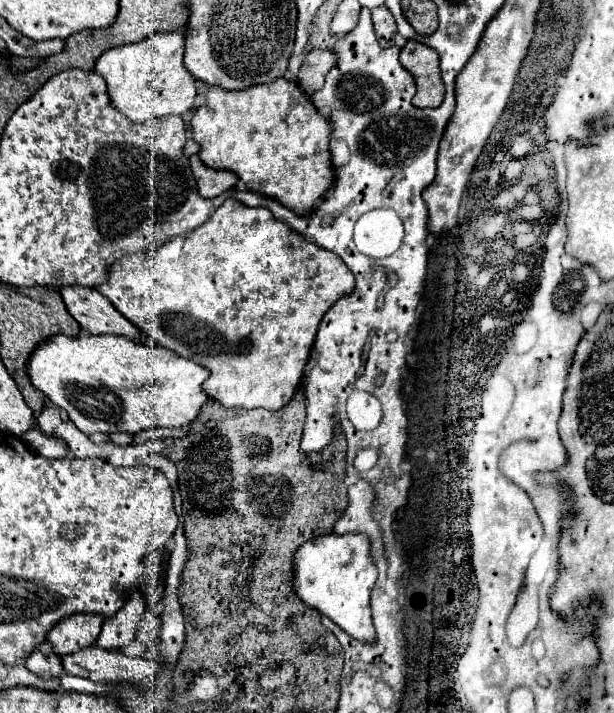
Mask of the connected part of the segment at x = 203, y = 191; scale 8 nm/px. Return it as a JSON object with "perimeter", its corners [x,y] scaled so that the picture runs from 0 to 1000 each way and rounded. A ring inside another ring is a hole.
{"perimeter":[[[319,216],[309,222],[309,233],[313,233],[316,250],[322,255],[326,275],[332,275],[332,278],[352,278],[362,269],[381,264],[388,255],[384,244],[378,244],[371,238],[345,238],[345,236],[332,233],[326,219],[319,219]]]}

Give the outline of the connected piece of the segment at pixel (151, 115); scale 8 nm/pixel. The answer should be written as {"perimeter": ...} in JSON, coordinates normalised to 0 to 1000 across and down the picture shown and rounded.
{"perimeter":[[[300,39],[280,45],[251,45],[241,53],[173,70],[156,101],[173,109],[182,146],[215,171],[244,171],[274,160],[300,160],[316,151],[319,109],[300,95]]]}

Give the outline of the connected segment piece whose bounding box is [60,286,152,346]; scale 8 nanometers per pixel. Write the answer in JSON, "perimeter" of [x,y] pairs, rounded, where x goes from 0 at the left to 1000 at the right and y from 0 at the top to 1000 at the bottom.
{"perimeter":[[[104,401],[98,404],[101,421],[111,438],[124,446],[143,468],[189,468],[212,474],[218,480],[235,480],[248,485],[241,477],[202,440],[195,440],[156,404],[130,404],[130,401]]]}

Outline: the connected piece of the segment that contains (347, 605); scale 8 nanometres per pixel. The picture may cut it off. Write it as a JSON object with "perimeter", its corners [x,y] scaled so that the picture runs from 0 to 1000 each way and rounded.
{"perimeter":[[[528,749],[518,755],[502,757],[495,766],[489,766],[489,774],[482,774],[479,783],[479,802],[482,802],[482,830],[489,830],[492,844],[515,853],[528,864],[534,864],[544,875],[550,875],[567,892],[573,892],[583,900],[609,903],[612,886],[603,867],[603,830],[616,811],[616,797],[606,785],[606,766],[603,755],[596,749]]]}

